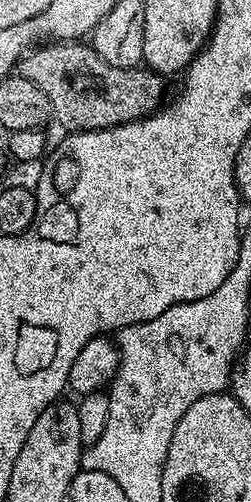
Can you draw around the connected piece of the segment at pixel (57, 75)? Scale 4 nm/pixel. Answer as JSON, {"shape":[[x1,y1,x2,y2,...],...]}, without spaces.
{"shape":[[54,41,36,46,36,48,30,50,25,57,20,59,18,73,19,76,30,79,30,83,34,83,34,87,38,87,42,91,42,95,46,95,46,99,50,99,50,107,52,108,52,116,55,124,60,124,61,127,64,128,64,131,71,131,74,133,89,133,95,129,112,129,116,125,125,125,131,121,141,121,144,117,151,117,166,101,166,96,164,97,165,78,161,76,161,74,154,73,147,67,137,67,135,69,114,67,110,63,103,61,103,59,92,50,91,44,81,43,80,41]]}

